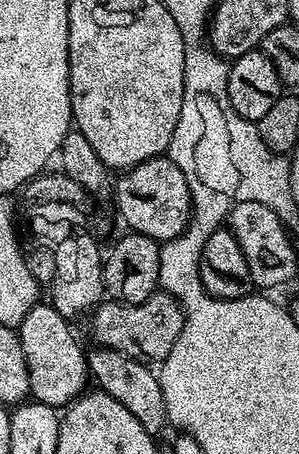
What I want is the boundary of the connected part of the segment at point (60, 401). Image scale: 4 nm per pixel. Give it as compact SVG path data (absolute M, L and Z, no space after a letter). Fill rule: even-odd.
M38 302L33 306L30 314L26 314L19 326L22 354L26 354L26 366L30 374L30 396L37 404L60 410L71 404L89 387L86 352L84 348L80 349L72 327L48 302Z

